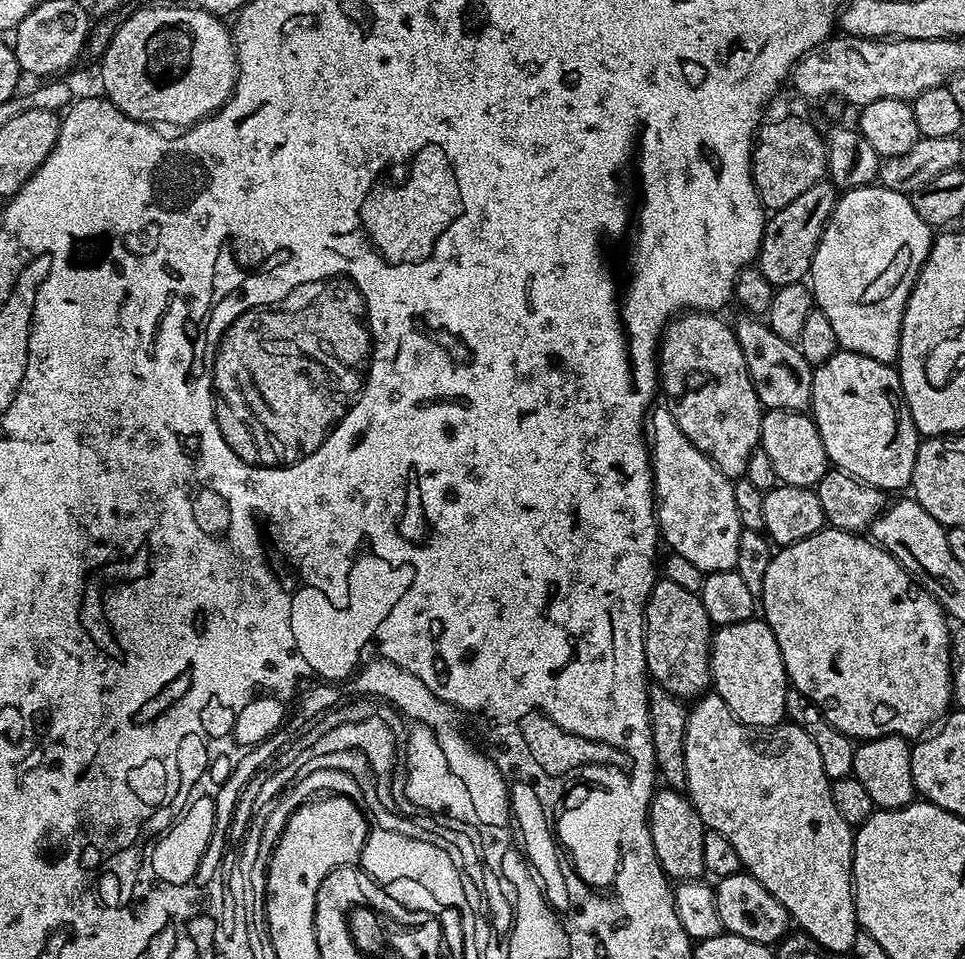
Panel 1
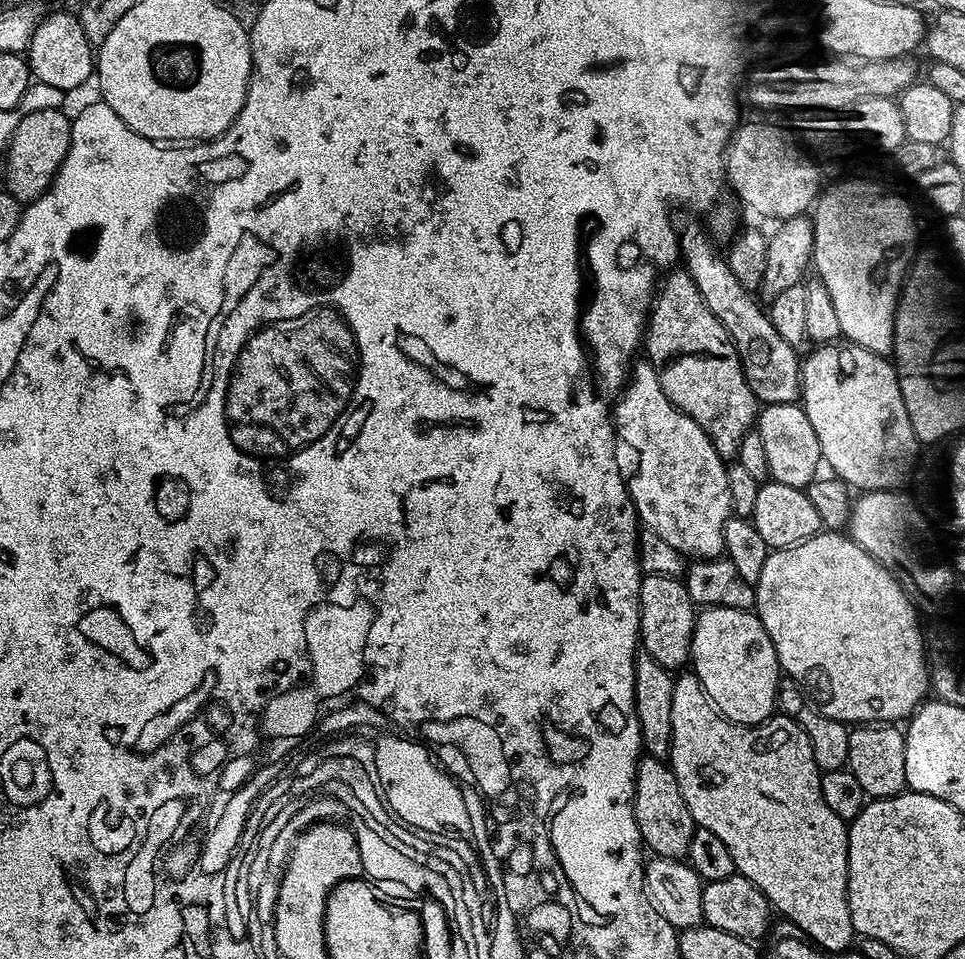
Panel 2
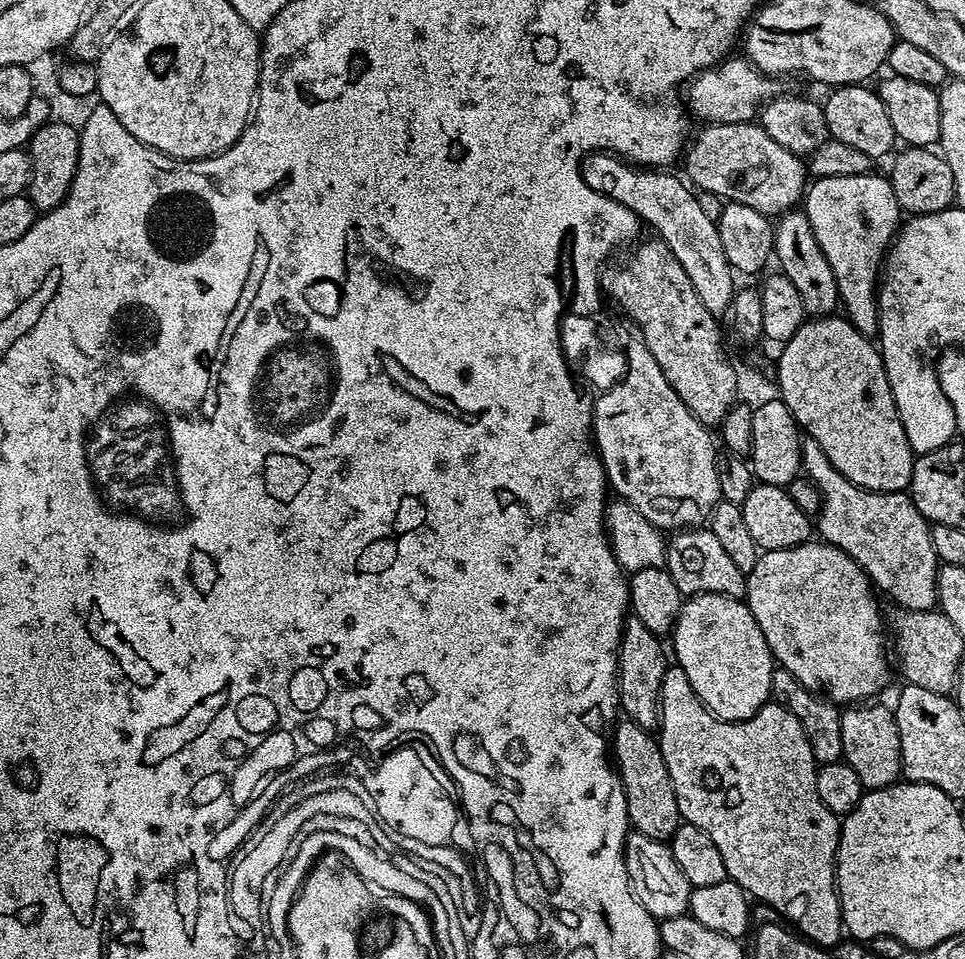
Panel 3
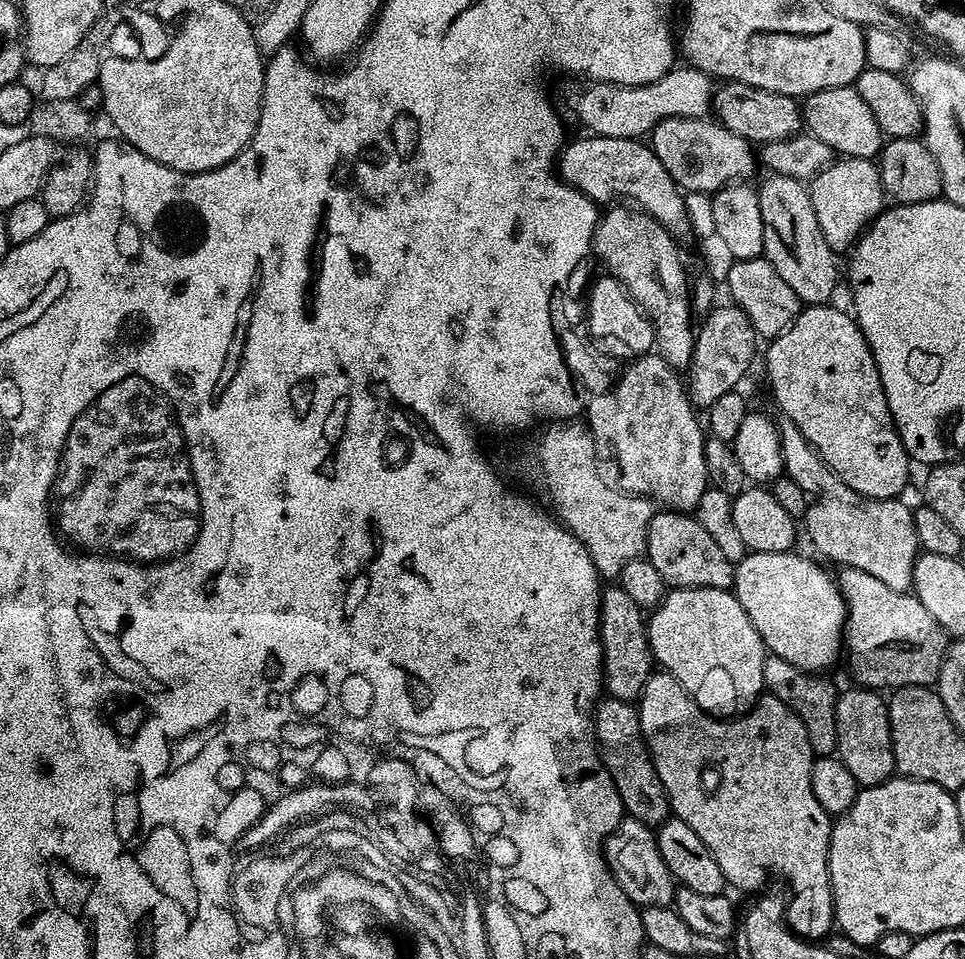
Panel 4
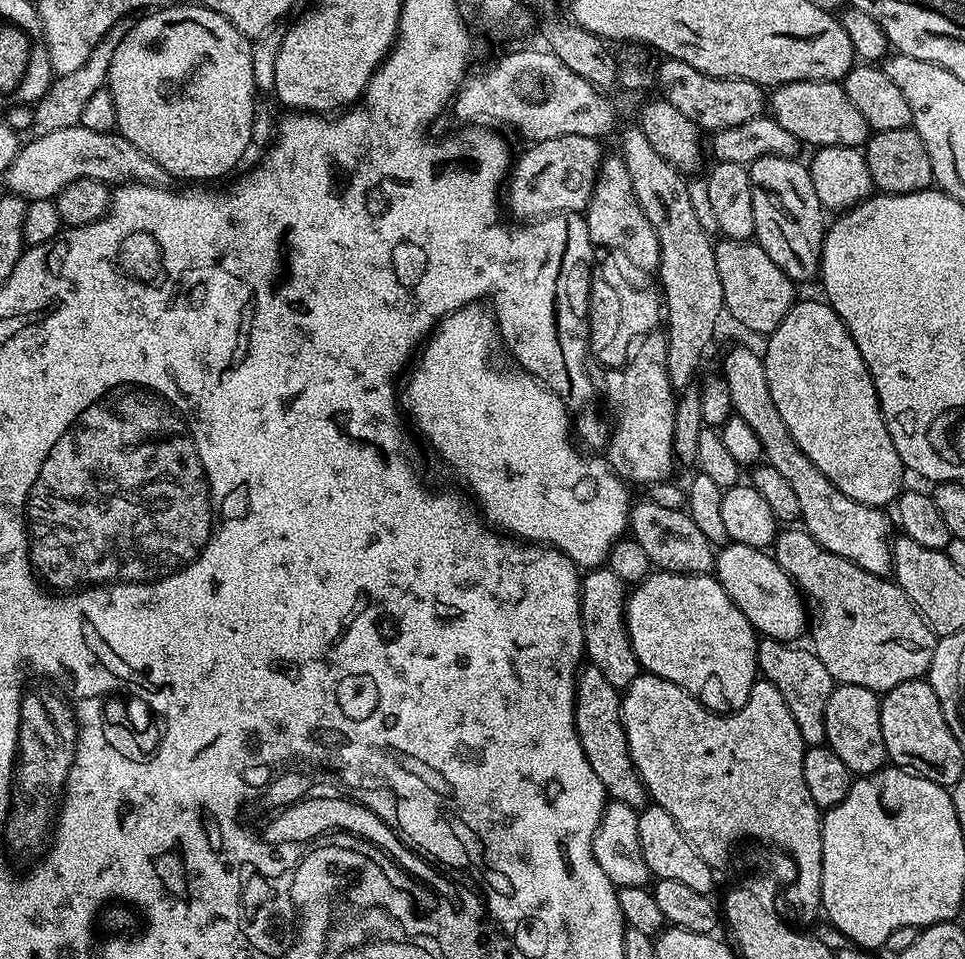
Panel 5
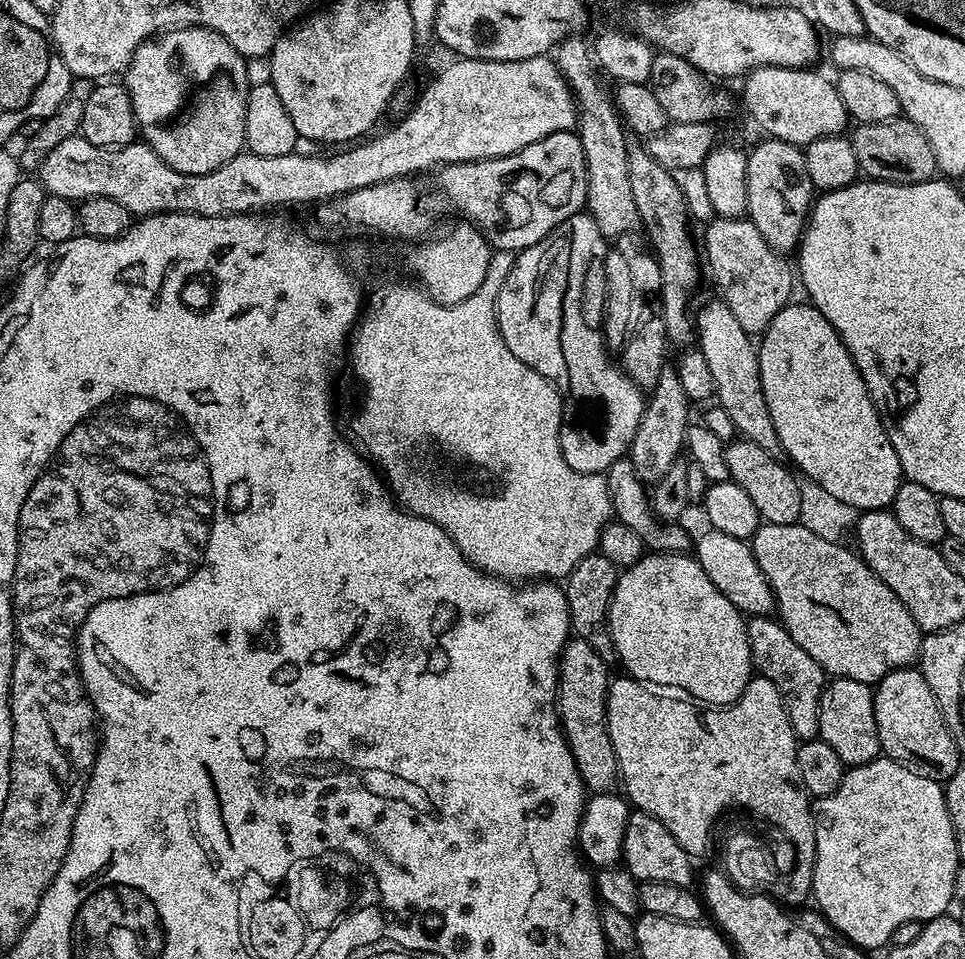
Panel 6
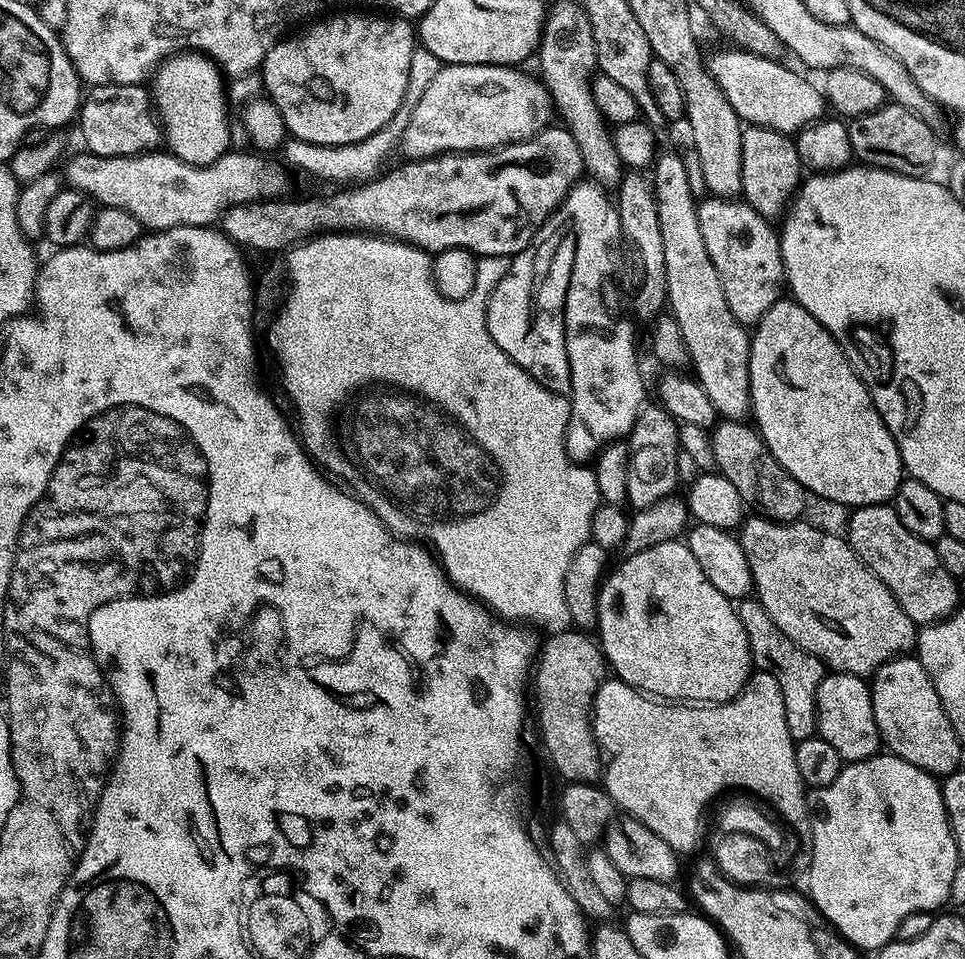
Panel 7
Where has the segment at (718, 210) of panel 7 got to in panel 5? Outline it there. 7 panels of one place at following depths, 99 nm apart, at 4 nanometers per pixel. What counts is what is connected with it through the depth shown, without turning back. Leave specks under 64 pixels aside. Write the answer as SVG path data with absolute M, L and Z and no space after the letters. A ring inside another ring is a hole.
M721 239L716 244L718 278L722 278L722 294L727 315L733 316L744 328L752 332L771 334L786 318L797 299L794 281L785 272L778 270L770 254L752 240Z

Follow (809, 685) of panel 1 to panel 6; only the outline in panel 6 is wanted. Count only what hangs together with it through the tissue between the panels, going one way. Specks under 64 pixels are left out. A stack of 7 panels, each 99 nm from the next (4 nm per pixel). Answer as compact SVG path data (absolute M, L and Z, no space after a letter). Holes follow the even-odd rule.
M715 530L707 531L701 534L700 540L698 536L694 544L694 555L702 570L706 570L706 578L710 578L710 582L714 582L714 586L718 586L718 590L726 594L726 598L730 598L730 602L741 614L769 615L776 607L776 600L772 596L772 587L766 574L762 574L754 558L751 543L730 538L730 534L722 534Z

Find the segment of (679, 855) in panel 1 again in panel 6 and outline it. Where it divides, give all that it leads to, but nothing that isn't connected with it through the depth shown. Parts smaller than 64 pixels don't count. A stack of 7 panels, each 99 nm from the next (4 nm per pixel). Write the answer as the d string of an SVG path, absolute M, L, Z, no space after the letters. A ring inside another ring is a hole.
M575 638L569 639L560 654L560 682L556 685L556 710L560 714L560 729L568 743L568 749L576 769L580 775L581 782L589 793L610 792L617 787L620 778L620 767L614 754L614 746L610 742L608 723L606 722L606 706L608 705L608 676L609 665L585 640Z

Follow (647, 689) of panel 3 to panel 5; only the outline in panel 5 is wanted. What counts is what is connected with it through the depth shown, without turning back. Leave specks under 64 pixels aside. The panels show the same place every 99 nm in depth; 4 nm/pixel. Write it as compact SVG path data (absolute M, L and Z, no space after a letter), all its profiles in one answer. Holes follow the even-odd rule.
M607 566L593 568L583 573L580 581L580 621L584 635L584 655L587 663L606 677L606 682L623 690L634 682L642 669L628 641L628 627L624 606L629 589L622 578Z

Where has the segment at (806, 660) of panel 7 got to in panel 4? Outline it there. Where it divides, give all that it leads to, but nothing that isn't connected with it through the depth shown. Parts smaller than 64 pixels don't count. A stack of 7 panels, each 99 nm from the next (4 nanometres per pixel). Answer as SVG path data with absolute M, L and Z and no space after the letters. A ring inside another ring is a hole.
M771 654L764 657L764 665L762 666L764 687L771 695L777 696L782 702L786 702L786 706L790 706L790 710L794 710L794 714L798 714L798 722L802 722L802 726L806 726L806 738L810 738L813 757L833 755L836 750L836 743L838 742L838 726L836 725L838 688L835 688L826 677L827 675L824 674L802 670L798 666L786 662L786 658L778 658Z

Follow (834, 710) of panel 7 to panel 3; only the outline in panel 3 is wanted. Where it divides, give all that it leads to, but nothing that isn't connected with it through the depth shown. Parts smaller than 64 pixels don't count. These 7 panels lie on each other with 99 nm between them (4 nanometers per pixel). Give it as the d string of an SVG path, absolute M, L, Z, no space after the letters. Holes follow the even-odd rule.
M864 702L859 706L848 706L840 713L842 718L842 750L844 751L842 760L858 774L865 790L873 788L888 788L891 784L897 783L902 776L902 742L898 734L898 722L896 713L891 707L880 702Z

